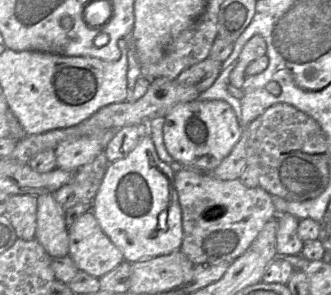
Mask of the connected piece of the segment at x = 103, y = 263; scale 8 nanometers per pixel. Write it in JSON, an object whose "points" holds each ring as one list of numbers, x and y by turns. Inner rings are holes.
{"points":[[89,211,68,229,69,256,80,271,100,278,124,261,121,250,101,229]]}

